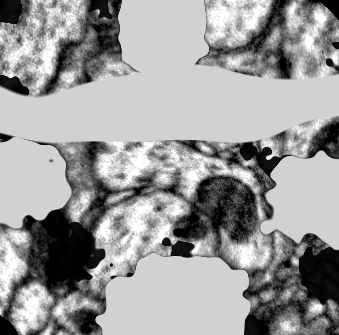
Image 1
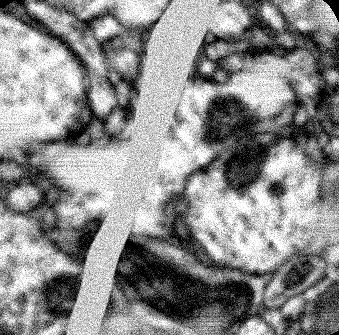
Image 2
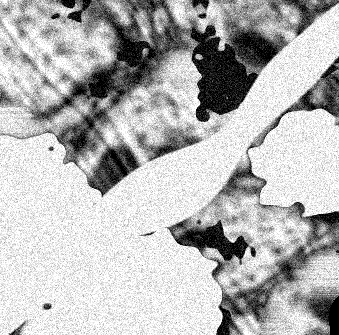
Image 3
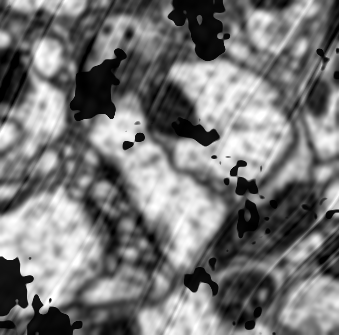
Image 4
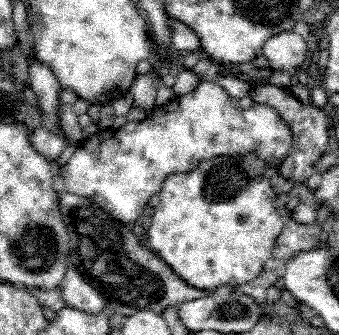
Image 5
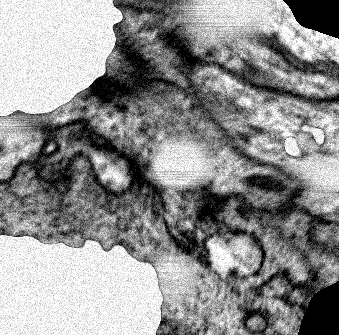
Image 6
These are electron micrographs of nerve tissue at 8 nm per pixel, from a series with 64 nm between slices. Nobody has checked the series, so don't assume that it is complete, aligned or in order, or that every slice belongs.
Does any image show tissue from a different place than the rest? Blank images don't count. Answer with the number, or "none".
6

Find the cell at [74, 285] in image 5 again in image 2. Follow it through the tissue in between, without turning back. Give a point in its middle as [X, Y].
[157, 326]

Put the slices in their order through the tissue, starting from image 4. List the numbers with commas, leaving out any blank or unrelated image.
4, 5, 2, 3, 1

